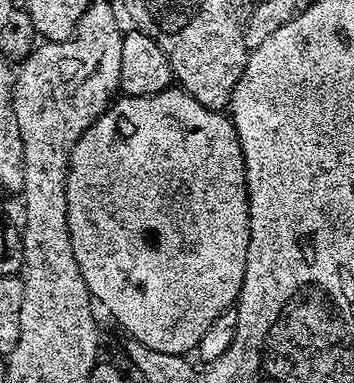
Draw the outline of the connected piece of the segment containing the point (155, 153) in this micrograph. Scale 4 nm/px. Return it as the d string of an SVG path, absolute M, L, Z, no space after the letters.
M179 86L167 88L153 96L121 95L119 98L113 99L106 111L88 127L86 134L82 134L82 138L78 138L78 142L72 151L72 161L68 167L68 229L70 230L70 238L72 239L74 258L82 270L82 278L86 282L89 292L92 293L93 301L99 307L101 304L128 331L126 333L129 337L136 339L143 346L150 346L150 349L161 351L165 354L183 356L190 353L191 348L192 351L199 349L200 343L202 342L202 334L206 334L206 330L214 322L214 318L218 318L218 314L222 314L227 308L233 307L236 301L240 299L242 282L246 274L246 254L250 250L250 214L248 213L248 187L246 186L246 174L244 173L244 155L242 154L240 139L234 130L231 119L223 111L202 106L202 102L190 98L190 94L186 94L183 88Z

